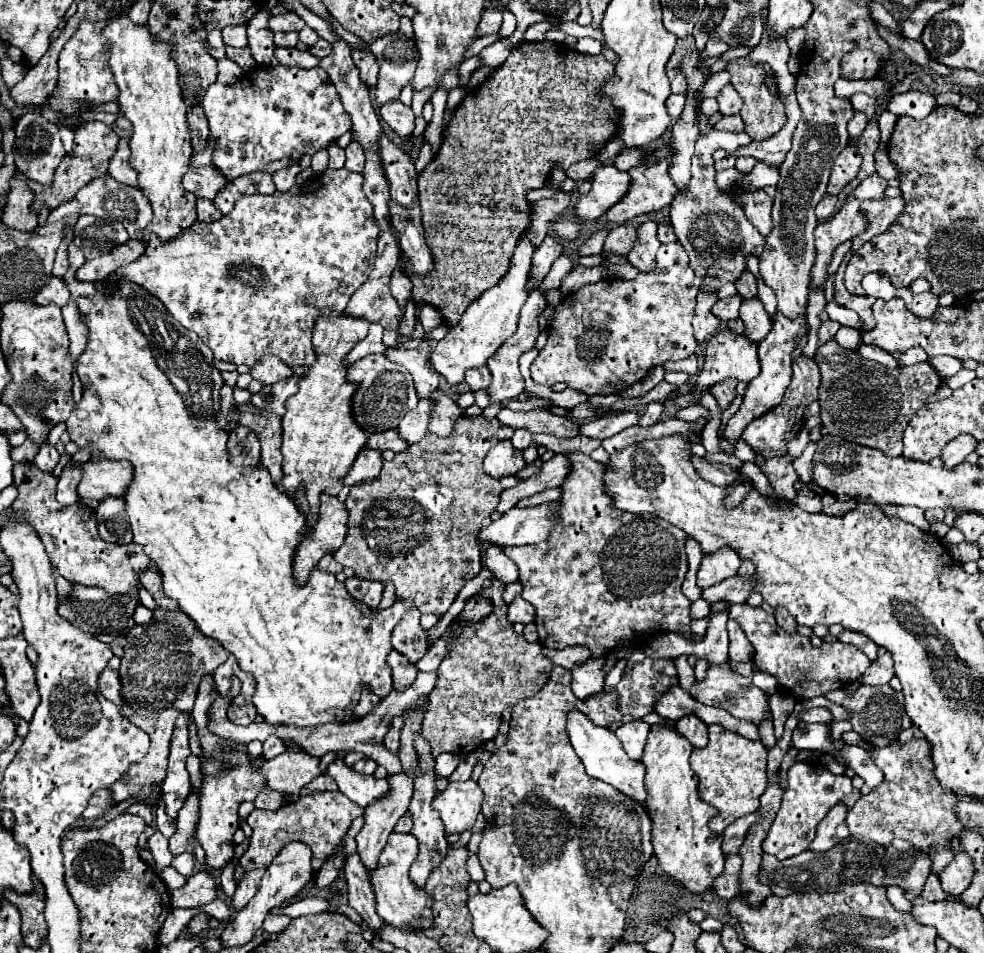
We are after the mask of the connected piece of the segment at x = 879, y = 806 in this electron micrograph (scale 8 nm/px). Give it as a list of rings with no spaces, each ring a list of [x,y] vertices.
[[[852,730],[842,734],[842,742],[868,750],[872,762],[884,774],[884,782],[878,788],[870,790],[868,796],[862,796],[858,800],[858,806],[848,812],[846,826],[850,834],[868,836],[876,844],[886,844],[894,838],[908,840],[912,846],[918,846],[920,850],[926,850],[932,856],[932,872],[942,872],[950,858],[954,858],[954,852],[950,850],[950,840],[956,832],[962,830],[962,824],[958,824],[958,818],[952,810],[956,800],[954,794],[938,786],[938,780],[934,778],[930,762],[930,744],[926,742],[926,738],[910,738],[906,744],[894,740],[888,746],[878,748],[870,742],[864,742],[864,738],[860,738]]]

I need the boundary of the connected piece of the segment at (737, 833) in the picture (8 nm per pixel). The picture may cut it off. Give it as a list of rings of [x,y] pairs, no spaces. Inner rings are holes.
[[[754,812],[754,814],[748,814],[746,818],[738,818],[738,822],[732,822],[726,830],[724,830],[724,834],[722,834],[722,852],[728,856],[728,854],[738,854],[738,850],[740,850],[740,846],[742,846],[742,842],[744,842],[744,836],[746,836],[746,832],[748,832],[748,828],[754,824],[754,822],[758,822],[758,820],[762,820],[760,818],[760,814],[758,812]]]

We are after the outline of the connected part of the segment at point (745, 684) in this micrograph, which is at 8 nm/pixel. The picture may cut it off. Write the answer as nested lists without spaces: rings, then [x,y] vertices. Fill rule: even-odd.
[[[712,664],[712,666],[708,668],[708,672],[706,672],[706,678],[704,678],[702,682],[694,682],[694,684],[692,684],[690,696],[692,696],[696,702],[724,708],[724,710],[728,710],[734,718],[738,718],[738,720],[750,720],[750,722],[754,722],[754,724],[758,724],[758,722],[764,718],[764,712],[766,712],[766,706],[768,706],[766,694],[764,694],[760,688],[752,686],[750,678],[744,678],[744,676],[732,672],[728,664]]]

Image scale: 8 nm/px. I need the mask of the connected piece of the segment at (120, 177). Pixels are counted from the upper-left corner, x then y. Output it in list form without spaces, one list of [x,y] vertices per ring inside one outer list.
[[[120,138],[118,142],[118,150],[114,154],[114,158],[110,160],[110,166],[108,166],[108,174],[112,178],[116,178],[118,182],[126,182],[130,186],[136,186],[138,188],[138,174],[134,174],[134,170],[130,170],[130,164],[128,164],[128,158],[130,158],[130,138]]]

